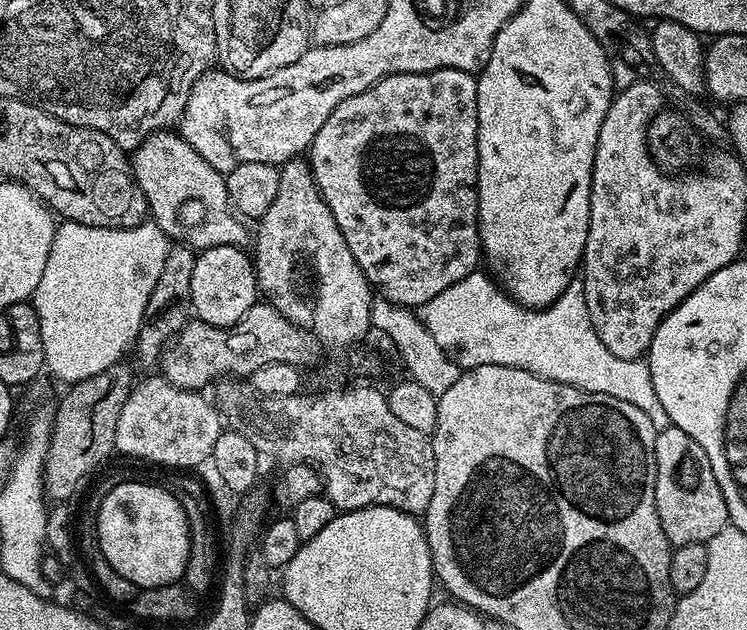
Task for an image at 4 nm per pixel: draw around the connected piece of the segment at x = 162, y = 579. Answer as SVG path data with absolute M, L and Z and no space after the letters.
M128 480L103 493L96 528L101 552L110 566L140 590L164 590L188 569L190 534L180 497L160 484Z

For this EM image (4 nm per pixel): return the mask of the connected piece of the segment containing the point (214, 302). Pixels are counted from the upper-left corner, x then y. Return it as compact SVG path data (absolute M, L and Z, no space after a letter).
M216 246L203 249L194 262L194 274L190 277L190 294L192 295L192 311L195 319L206 322L210 326L218 326L231 330L239 320L251 313L252 307L258 303L256 287L256 270L253 259L244 254L243 247Z

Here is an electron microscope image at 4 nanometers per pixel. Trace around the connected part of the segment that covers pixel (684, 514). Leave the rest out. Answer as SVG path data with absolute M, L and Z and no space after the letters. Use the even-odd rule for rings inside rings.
M668 427L656 433L654 442L656 451L656 481L654 482L654 502L658 510L658 522L662 522L662 530L666 538L674 546L681 544L707 545L718 530L729 527L730 521L726 510L726 498L722 498L722 490L718 486L718 478L714 478L714 470L710 470L710 458L706 458L706 450L686 434L686 430Z

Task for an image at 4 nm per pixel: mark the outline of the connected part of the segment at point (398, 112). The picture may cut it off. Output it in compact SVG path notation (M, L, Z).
M439 68L433 72L403 72L393 76L385 76L384 79L367 88L362 94L354 94L354 98L346 98L346 102L338 102L338 106L330 114L330 118L326 118L322 130L318 130L311 148L306 153L306 159L312 170L312 181L315 182L316 189L326 202L330 214L334 216L334 222L338 224L338 230L342 232L342 238L346 238L346 246L350 248L350 254L354 256L354 262L358 262L362 274L372 285L375 295L379 299L389 300L391 304L400 304L403 308L413 310L419 309L426 302L430 302L430 298L442 294L442 290L446 290L446 286L454 286L454 282L462 282L462 278L466 278L466 274L477 271L479 264L476 263L482 260L480 227L478 226L478 190L476 189L476 179L478 178L478 86L476 82L477 77L473 73L454 70L453 68Z

